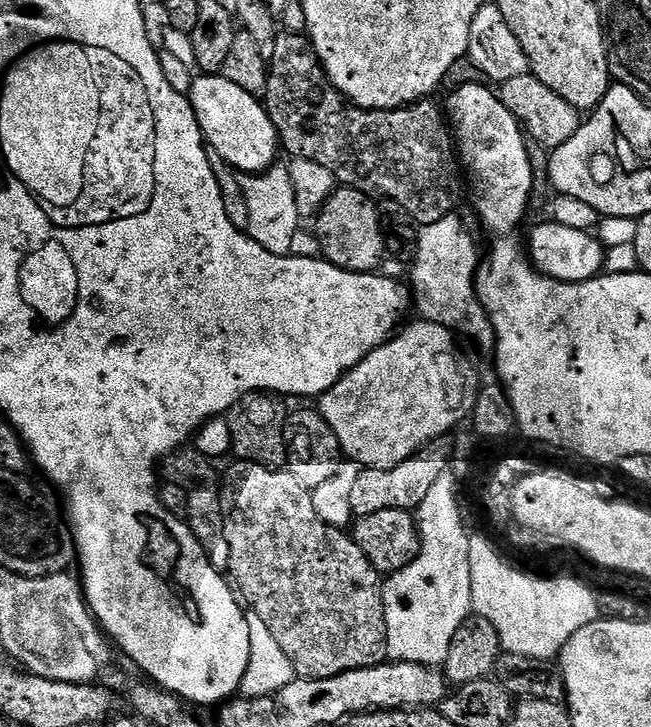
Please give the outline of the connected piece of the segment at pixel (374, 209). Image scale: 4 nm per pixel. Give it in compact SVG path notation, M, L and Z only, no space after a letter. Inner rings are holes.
M337 187L314 218L320 256L347 272L376 272L386 256L377 201L353 188Z

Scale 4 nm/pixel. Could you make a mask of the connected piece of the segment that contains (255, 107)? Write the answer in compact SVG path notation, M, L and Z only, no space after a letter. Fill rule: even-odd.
M200 74L192 81L192 89L186 94L198 118L204 143L218 154L233 170L240 174L264 172L277 163L278 137L274 122L270 122L268 111L257 97L246 94L234 82L222 74Z

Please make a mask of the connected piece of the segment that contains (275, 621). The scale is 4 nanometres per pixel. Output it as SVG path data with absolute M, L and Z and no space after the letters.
M315 407L300 408L297 412L293 411L288 417L286 435L288 437L287 470L258 466L249 460L236 460L232 462L232 465L228 468L228 473L224 476L224 488L219 489L222 510L224 511L226 542L230 545L230 562L227 571L232 572L232 576L230 575L231 583L250 611L258 614L258 618L262 618L262 622L266 622L266 630L270 630L270 634L274 634L278 646L282 646L282 654L286 654L286 658L290 658L297 677L332 679L335 675L346 674L347 671L378 666L389 659L382 573L373 566L370 558L366 558L366 554L362 554L362 550L358 550L358 546L352 541L351 535L345 529L326 526L326 522L322 522L322 518L318 518L318 510L314 510L312 494L309 491L322 486L322 482L326 482L326 478L331 478L336 473L336 465L342 456L340 443L334 434L334 430L330 430L330 422L326 422L326 418Z

